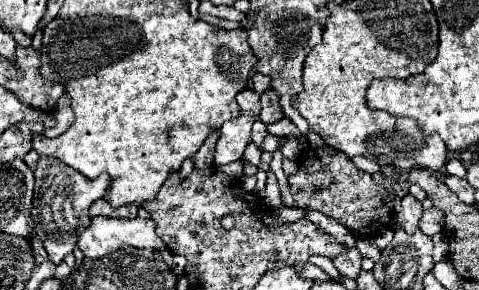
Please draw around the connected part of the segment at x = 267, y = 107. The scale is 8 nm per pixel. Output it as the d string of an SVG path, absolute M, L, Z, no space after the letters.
M276 90L264 92L264 94L260 96L260 100L262 100L262 114L260 114L260 118L262 118L264 124L274 124L274 122L278 122L278 120L284 118L282 108L280 108L280 104L278 104Z

